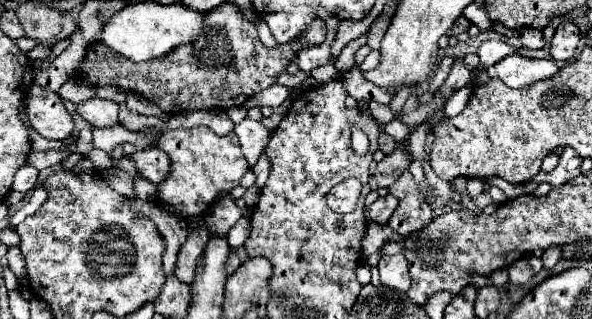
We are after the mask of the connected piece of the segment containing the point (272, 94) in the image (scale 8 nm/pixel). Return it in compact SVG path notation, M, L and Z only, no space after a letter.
M272 84L270 88L258 92L256 96L252 96L244 106L246 108L262 108L262 106L272 106L272 108L278 108L290 94L292 88L288 86L282 86L282 84Z

